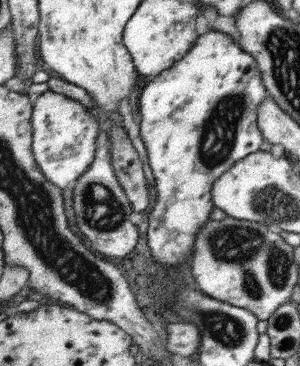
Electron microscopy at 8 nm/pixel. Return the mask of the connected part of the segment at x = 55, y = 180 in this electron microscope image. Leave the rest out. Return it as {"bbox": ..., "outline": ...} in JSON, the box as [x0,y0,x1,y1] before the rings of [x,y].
{"bbox":[31,89,97,189],"outline":[[[47,89],[32,97],[31,154],[41,175],[59,189],[71,187],[81,178],[93,158],[97,138],[97,117],[92,109]]]}

